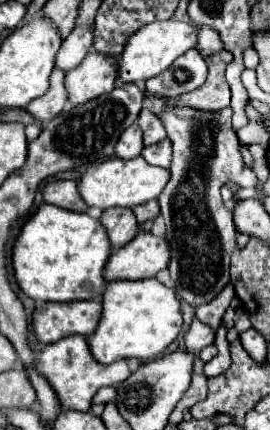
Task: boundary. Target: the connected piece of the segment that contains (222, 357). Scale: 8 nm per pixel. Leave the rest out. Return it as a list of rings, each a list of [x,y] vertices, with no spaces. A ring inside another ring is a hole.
[[[221,322],[215,338],[215,345],[218,349],[218,354],[204,365],[204,374],[207,378],[216,377],[224,373],[231,364],[229,351],[229,342],[226,339],[228,329]]]

